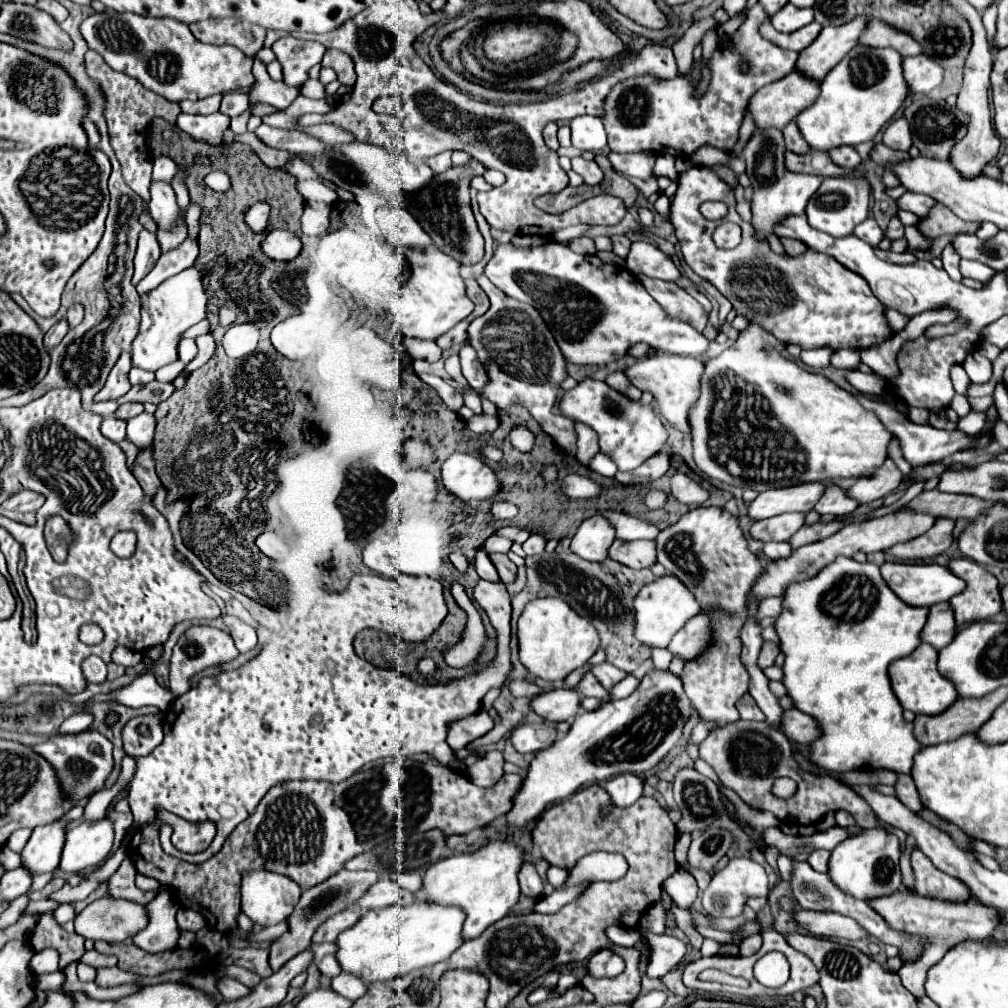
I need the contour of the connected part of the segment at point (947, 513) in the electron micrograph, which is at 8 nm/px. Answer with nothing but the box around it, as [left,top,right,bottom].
[905,489,993,521]

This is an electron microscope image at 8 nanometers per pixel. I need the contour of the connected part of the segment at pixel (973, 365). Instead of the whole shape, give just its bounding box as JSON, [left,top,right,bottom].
[963,351,991,383]

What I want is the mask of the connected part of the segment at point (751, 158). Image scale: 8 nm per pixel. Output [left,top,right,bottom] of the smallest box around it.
[743,129,821,239]

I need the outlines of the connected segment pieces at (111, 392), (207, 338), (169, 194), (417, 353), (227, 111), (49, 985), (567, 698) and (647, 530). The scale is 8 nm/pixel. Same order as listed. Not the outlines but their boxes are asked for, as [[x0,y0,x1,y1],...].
[[95,351,131,401],[185,333,215,372],[149,181,179,229],[403,335,443,363],[219,91,249,117],[35,971,65,991],[529,689,581,723],[599,511,659,541]]

